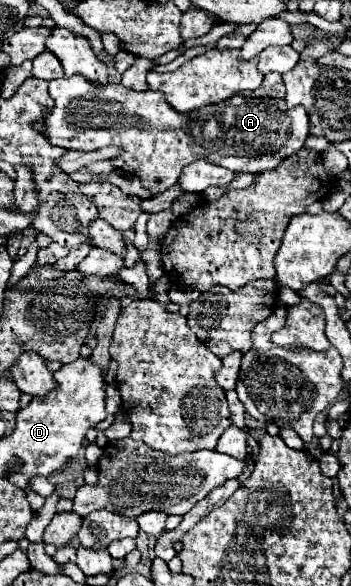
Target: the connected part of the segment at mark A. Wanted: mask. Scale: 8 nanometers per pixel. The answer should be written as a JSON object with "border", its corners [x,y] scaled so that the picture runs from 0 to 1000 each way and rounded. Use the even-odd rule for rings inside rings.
{"border":[[[208,128],[197,135],[168,131],[140,138],[140,162],[151,166],[157,183],[123,203],[128,210],[123,230],[145,247],[179,251],[197,258],[236,258],[236,261],[333,247],[345,251],[345,261],[328,271],[316,271],[316,282],[368,299],[390,299],[402,316],[425,323],[436,333],[493,319],[504,312],[504,302],[516,299],[516,288],[561,271],[584,271],[613,282],[647,282],[647,285],[658,282],[658,288],[675,295],[744,295],[761,288],[783,288],[806,271],[818,271],[829,261],[863,251],[886,220],[875,189],[858,179],[818,186],[812,169],[778,169],[778,166],[732,169],[732,166],[670,162],[618,179],[590,179],[544,193],[510,193],[481,183],[481,176],[470,172],[470,162],[453,155],[396,159],[350,145],[316,145],[316,142],[265,145],[236,128]],[[527,196],[590,196],[590,206],[527,200]]]}

